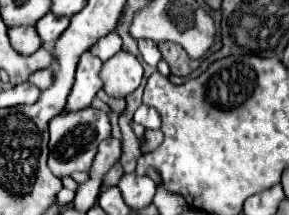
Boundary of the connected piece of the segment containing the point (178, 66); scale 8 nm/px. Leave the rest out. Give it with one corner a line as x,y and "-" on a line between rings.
158,43
158,47
162,51
162,59
170,65
174,75
190,75
200,67
200,61
190,59
188,53
176,43

